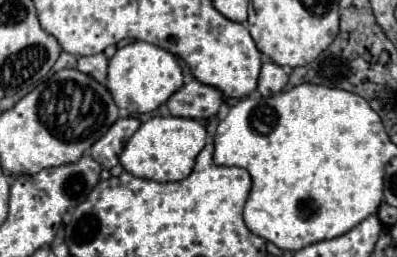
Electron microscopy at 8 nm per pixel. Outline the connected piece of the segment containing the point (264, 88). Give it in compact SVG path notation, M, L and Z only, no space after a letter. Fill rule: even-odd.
M265 60L265 64L261 66L261 74L259 74L259 82L257 82L257 92L267 98L271 94L281 92L285 84L287 84L285 70L279 64L275 64L271 60Z

